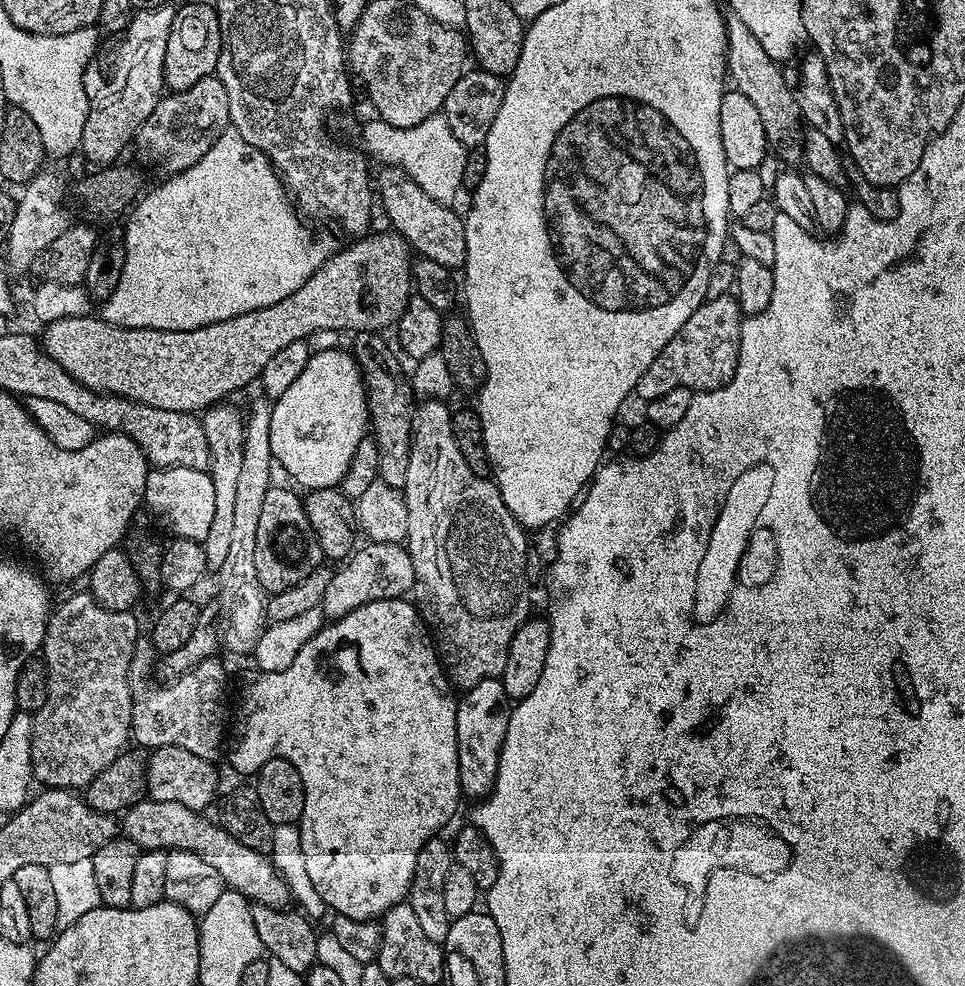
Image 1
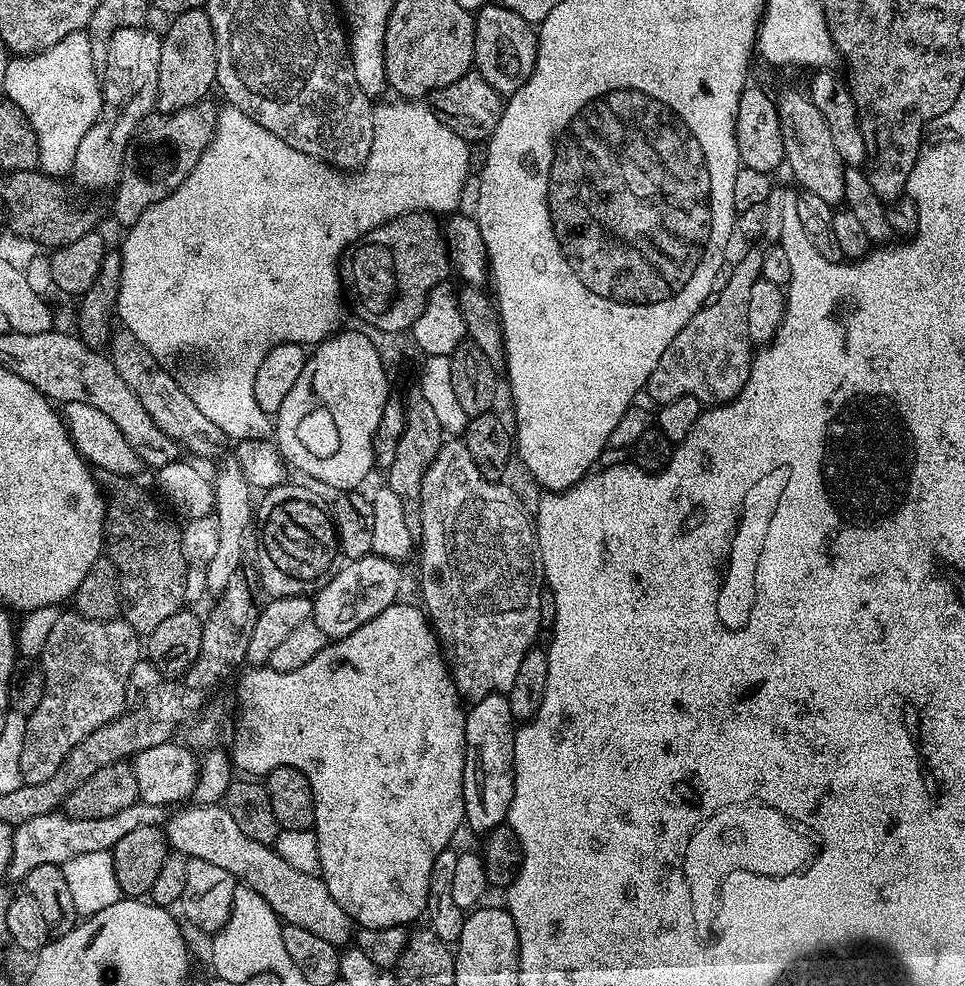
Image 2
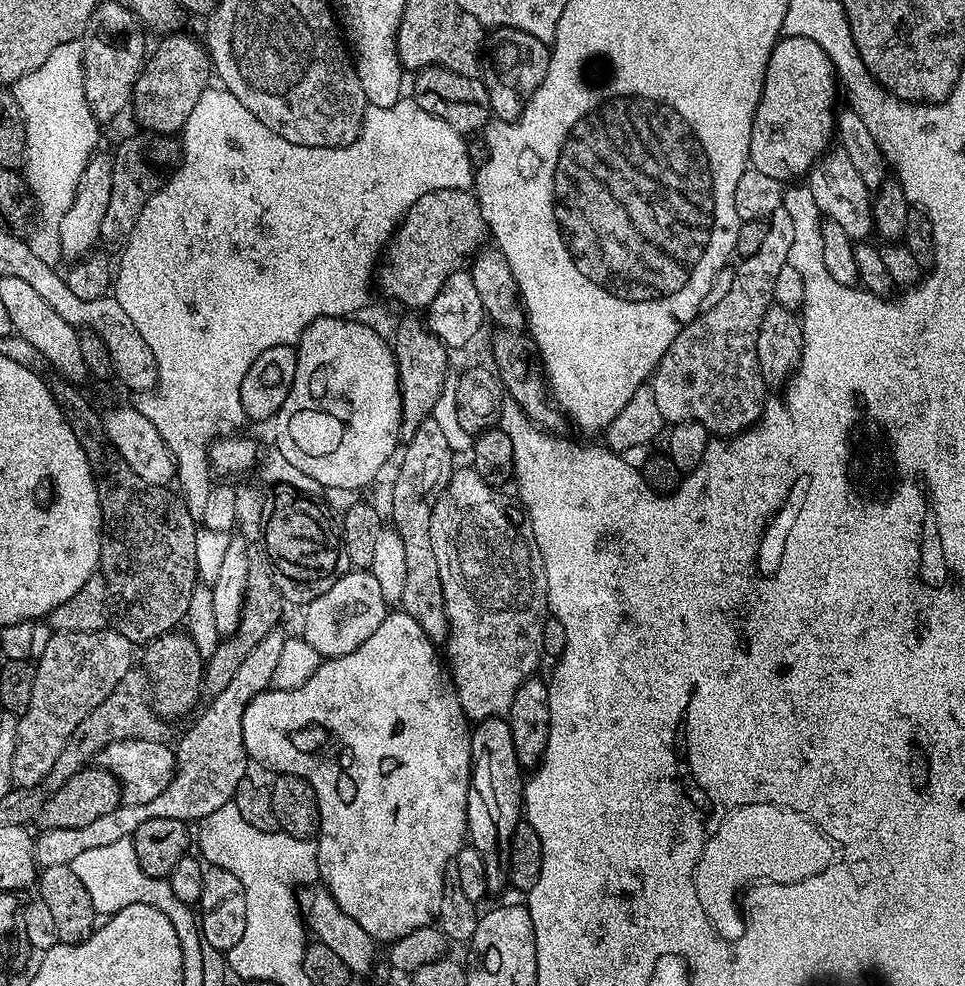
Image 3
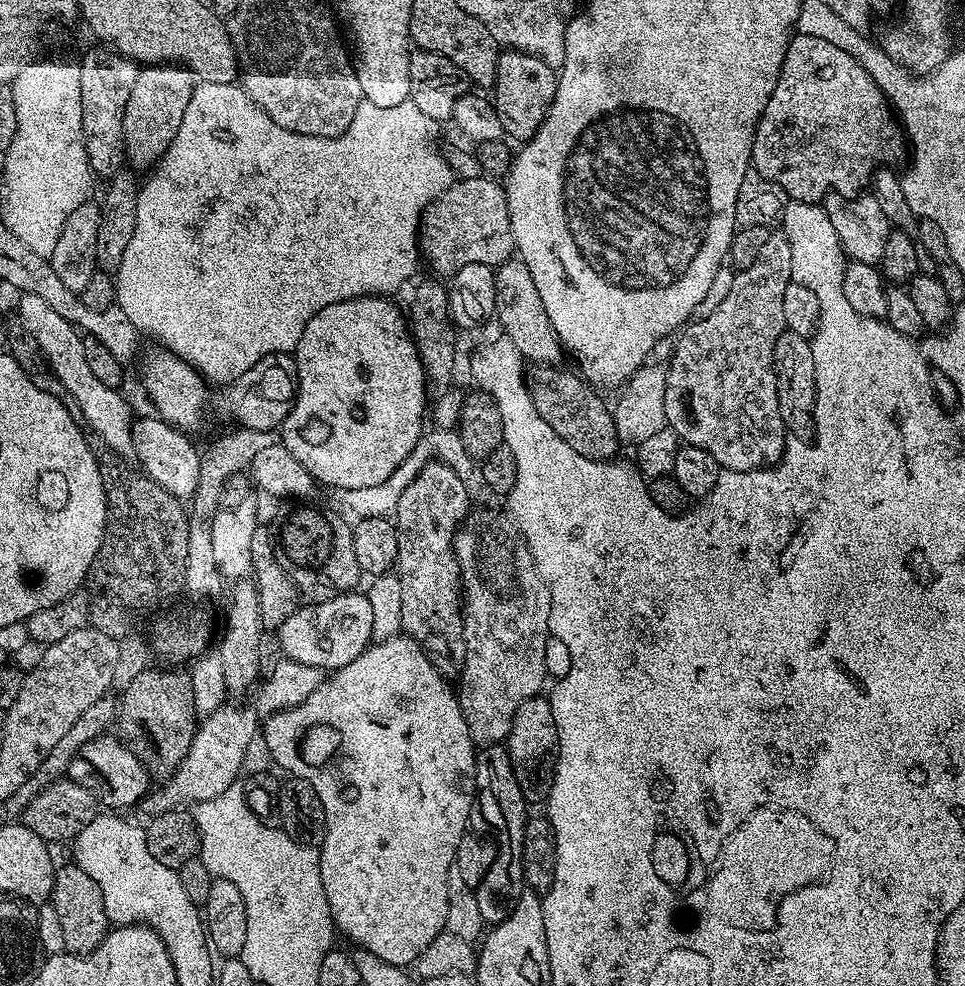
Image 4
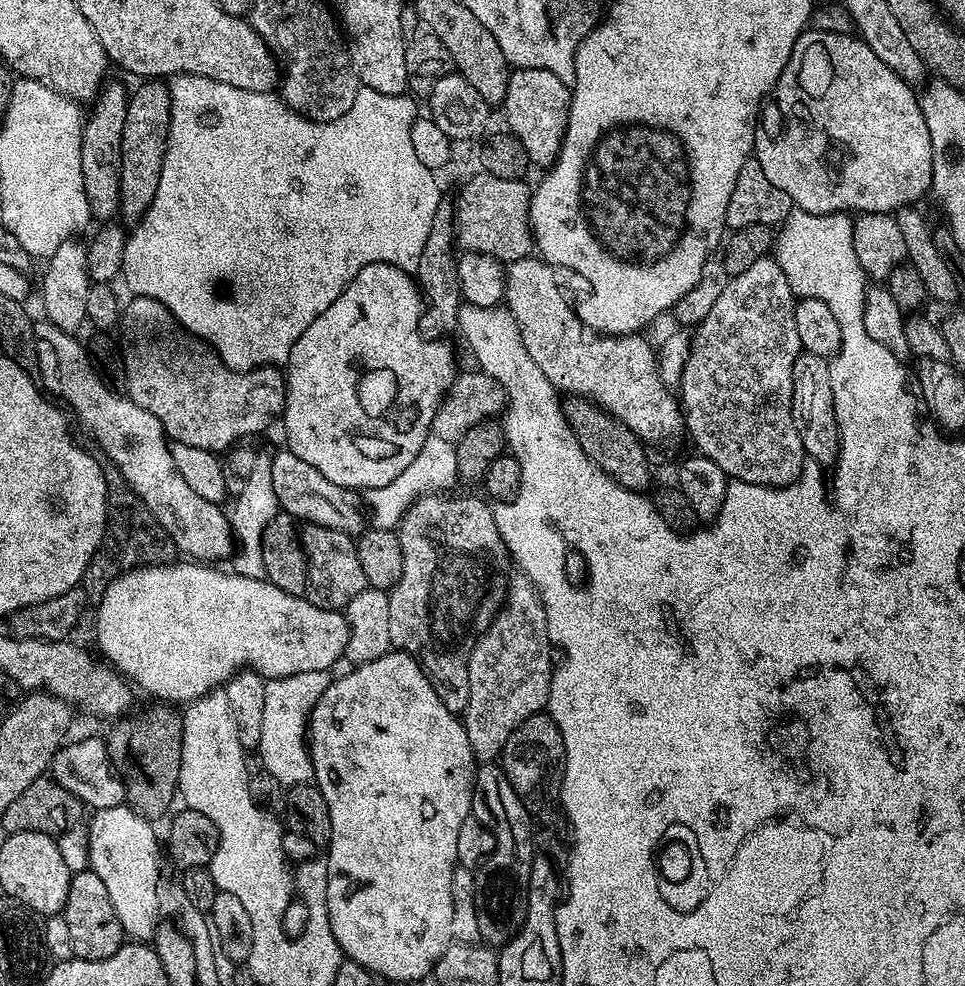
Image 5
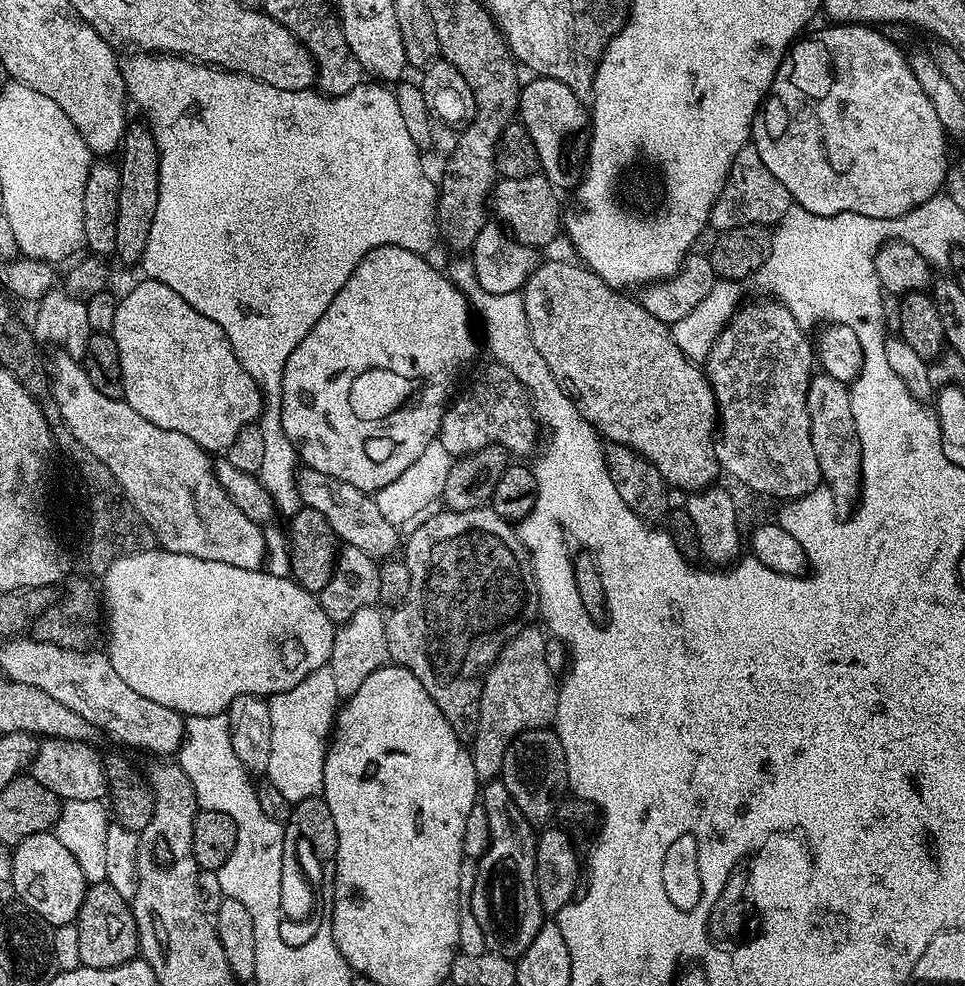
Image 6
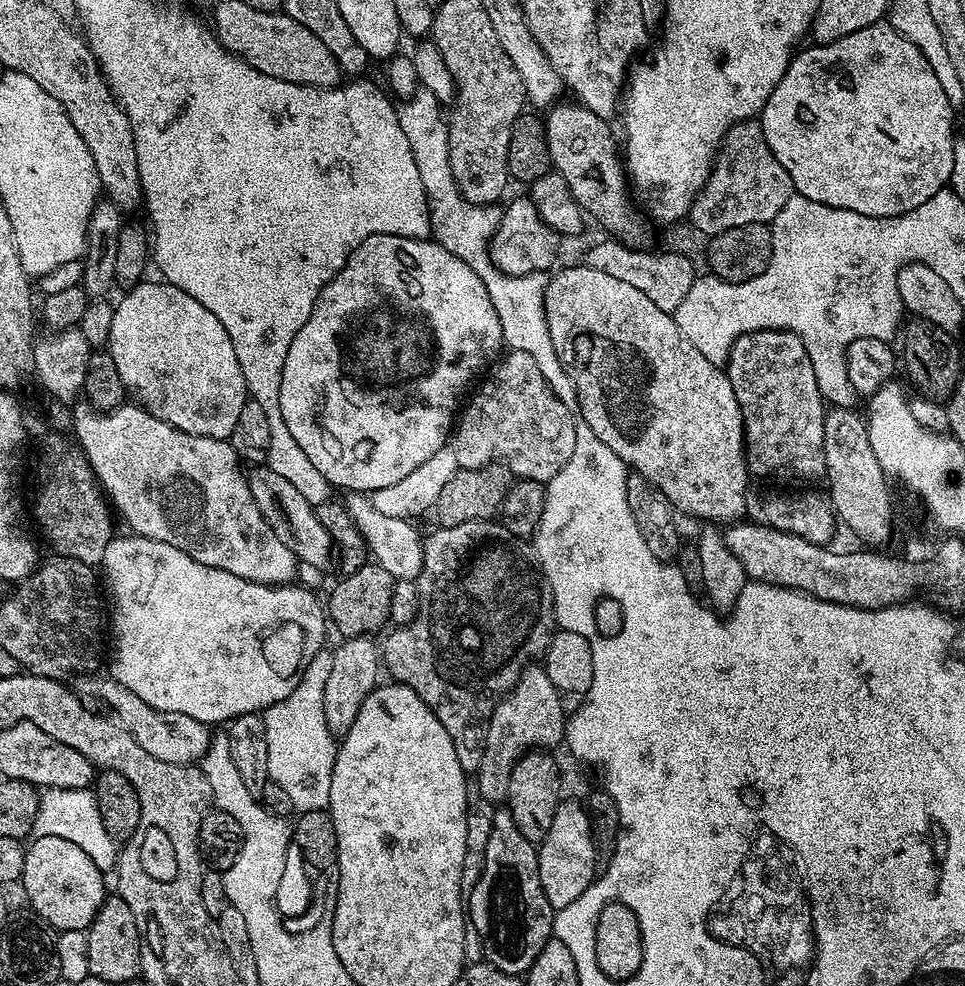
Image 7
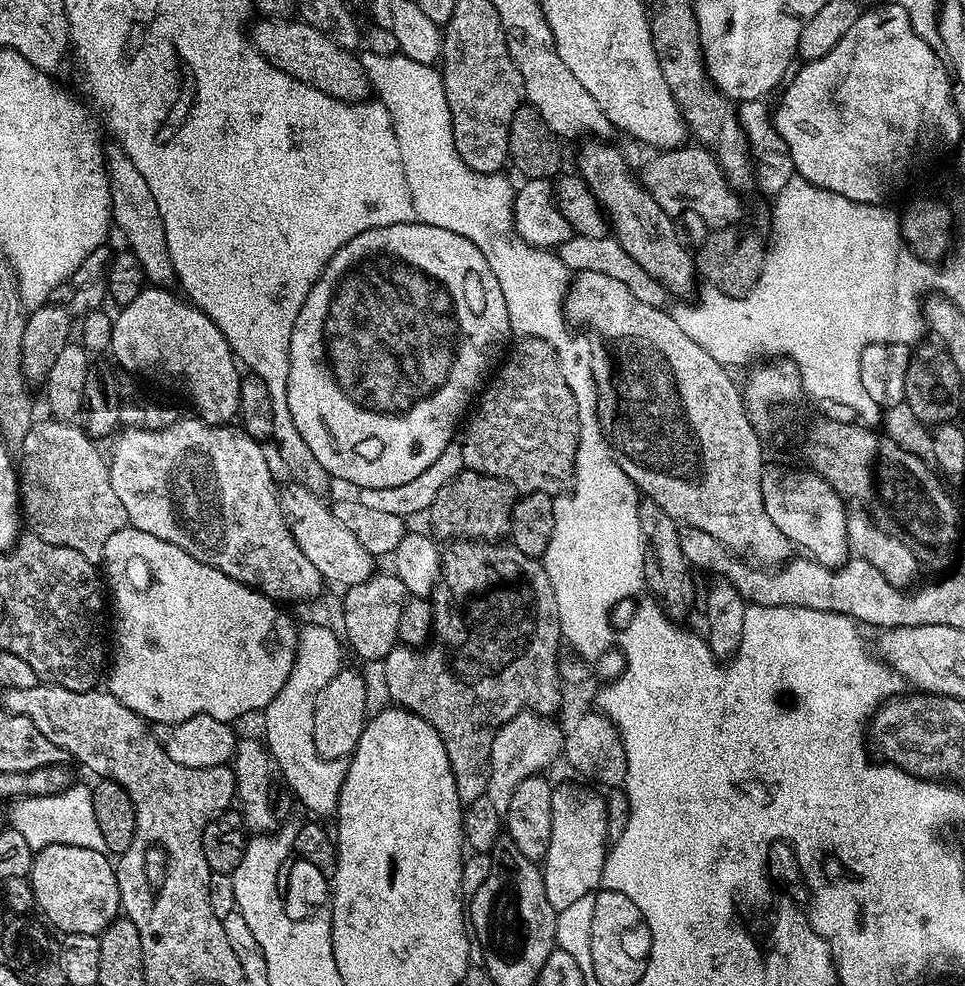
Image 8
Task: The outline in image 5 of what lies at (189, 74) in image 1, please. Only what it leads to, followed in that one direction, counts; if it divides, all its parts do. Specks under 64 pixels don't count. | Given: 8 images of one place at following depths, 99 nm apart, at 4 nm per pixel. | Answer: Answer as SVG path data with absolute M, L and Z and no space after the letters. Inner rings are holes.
M148 78L137 84L140 85L136 89L131 89L126 106L126 126L122 126L122 182L118 216L125 225L136 224L151 213L154 194L158 194L158 182L162 178L162 162L166 158L170 130L170 90L167 83L160 78Z

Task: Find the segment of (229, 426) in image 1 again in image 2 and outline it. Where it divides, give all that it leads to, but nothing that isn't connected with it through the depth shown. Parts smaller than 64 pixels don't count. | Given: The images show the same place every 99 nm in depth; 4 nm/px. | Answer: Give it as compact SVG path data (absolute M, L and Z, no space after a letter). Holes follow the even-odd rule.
M229 458L220 468L213 479L214 488L214 515L219 523L219 540L217 553L205 567L208 592L222 594L225 587L235 579L244 556L246 536L251 531L251 522L254 518L254 496L252 500L252 487L246 481L241 468L235 459Z

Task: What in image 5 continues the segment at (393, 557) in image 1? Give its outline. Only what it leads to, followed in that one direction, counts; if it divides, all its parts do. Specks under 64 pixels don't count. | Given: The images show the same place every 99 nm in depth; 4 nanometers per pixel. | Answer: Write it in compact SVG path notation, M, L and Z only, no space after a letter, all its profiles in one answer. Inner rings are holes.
M169 562L166 564L149 564L143 568L132 568L129 572L124 572L112 580L110 586L106 588L106 594L102 596L95 605L96 608L96 644L104 651L103 659L117 672L123 674L137 689L145 688L150 695L156 696L160 702L176 702L172 700L184 700L191 702L206 693L219 689L231 679L238 670L251 669L258 675L268 680L277 680L290 674L306 674L310 670L322 670L328 672L332 670L339 660L342 660L348 641L348 617L343 611L331 608L319 608L314 606L311 600L304 596L291 596L284 590L278 590L278 586L271 584L267 578L255 580L238 576L231 570L219 572L219 567L205 566L200 562L184 562L188 564L176 564Z

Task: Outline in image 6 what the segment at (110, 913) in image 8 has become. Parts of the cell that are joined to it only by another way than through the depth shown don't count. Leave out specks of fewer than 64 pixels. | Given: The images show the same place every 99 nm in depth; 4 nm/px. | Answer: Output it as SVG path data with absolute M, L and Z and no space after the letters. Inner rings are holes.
M55 831L42 834L30 834L22 843L12 848L12 878L10 888L16 891L16 896L21 905L35 916L41 916L47 924L70 924L82 910L82 898L86 894L89 883L84 879L82 866L78 866L78 858L58 842Z

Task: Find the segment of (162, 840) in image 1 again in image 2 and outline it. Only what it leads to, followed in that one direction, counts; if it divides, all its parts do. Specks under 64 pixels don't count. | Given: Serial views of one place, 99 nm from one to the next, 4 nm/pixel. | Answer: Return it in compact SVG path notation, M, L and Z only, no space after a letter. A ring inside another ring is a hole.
M193 803L191 807L167 817L166 835L172 852L222 866L222 870L236 877L237 881L262 894L264 901L284 924L302 926L302 930L310 930L310 934L318 934L318 938L326 938L326 942L337 946L347 945L353 939L352 919L342 906L338 906L338 902L334 902L334 898L330 898L330 890L326 890L323 879L317 873L294 870L286 858L276 853L275 847L242 834L242 830L238 830L238 822L234 822L228 809L220 804Z

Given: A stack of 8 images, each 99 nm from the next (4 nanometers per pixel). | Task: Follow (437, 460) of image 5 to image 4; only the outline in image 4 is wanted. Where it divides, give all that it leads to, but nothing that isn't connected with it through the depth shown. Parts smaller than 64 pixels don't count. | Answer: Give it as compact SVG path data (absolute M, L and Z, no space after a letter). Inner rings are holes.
M436 428L420 437L412 453L396 467L394 474L390 474L390 478L386 478L386 482L378 482L377 486L364 486L357 490L343 488L337 493L337 496L359 519L366 517L391 517L398 506L398 498L402 498L402 493L406 490L406 486L410 486L410 482L414 482L414 478L418 478L420 471L432 460L441 460L446 466L450 466L450 470L454 470L454 474L463 477L467 477L469 475L468 471L471 468L473 471L474 468L474 462L470 458L470 454L466 454L466 446L462 446L462 438L459 431Z

